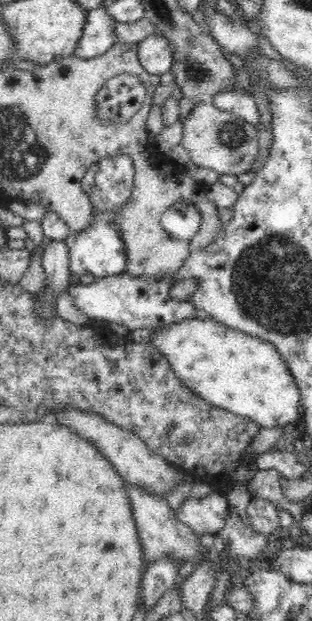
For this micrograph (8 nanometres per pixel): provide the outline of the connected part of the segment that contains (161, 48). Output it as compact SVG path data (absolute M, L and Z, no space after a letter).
M149 35L138 43L138 60L148 73L161 76L172 69L172 46L162 35Z

